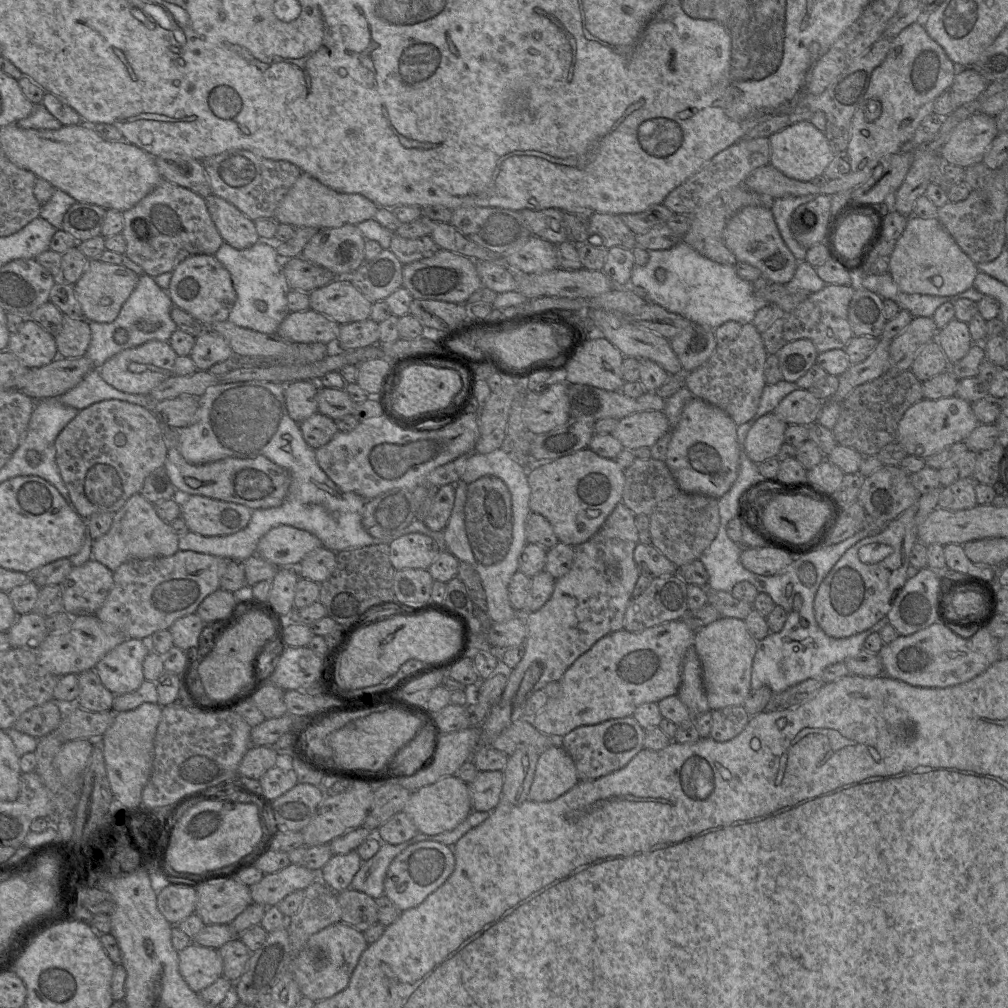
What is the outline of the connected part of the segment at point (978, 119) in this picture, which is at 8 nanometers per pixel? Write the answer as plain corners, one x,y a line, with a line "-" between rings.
974,113
955,127
939,154
944,163
967,168
983,162
998,135
994,117

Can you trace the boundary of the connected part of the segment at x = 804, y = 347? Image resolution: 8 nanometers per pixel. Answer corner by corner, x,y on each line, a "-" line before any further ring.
809,339
785,342
777,353
783,379
796,382
815,364
818,354

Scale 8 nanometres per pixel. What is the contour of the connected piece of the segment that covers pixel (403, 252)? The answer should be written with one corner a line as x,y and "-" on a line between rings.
393,232
389,249
403,265
406,265
433,256
439,247
430,235
406,239

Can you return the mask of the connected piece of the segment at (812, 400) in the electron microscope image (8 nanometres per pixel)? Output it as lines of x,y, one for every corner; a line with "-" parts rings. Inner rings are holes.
797,388
780,401
774,412
787,424
808,426
817,421
823,402
809,389

